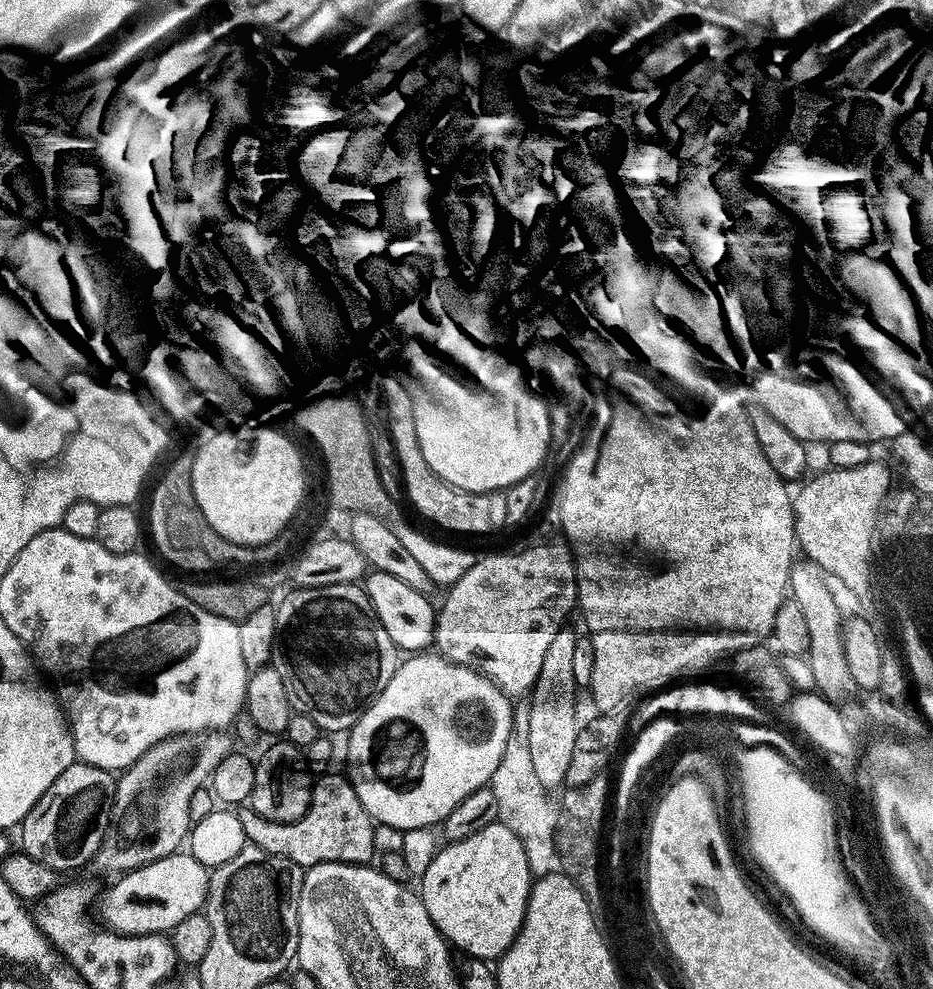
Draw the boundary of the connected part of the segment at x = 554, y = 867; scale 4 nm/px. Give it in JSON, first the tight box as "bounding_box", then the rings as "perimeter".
{"bounding_box":[490,736,563,878],"perimeter":[[[514,736],[507,743],[506,752],[494,770],[490,786],[498,798],[499,817],[508,821],[509,827],[522,840],[527,854],[527,864],[533,877],[539,878],[550,873],[563,871],[561,856],[556,846],[556,826],[559,809],[550,800],[551,795],[540,782],[530,757],[530,748],[525,737]]]}

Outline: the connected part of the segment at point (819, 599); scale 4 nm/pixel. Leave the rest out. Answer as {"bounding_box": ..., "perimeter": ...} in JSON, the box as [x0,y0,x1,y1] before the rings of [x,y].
{"bounding_box":[789,558,858,706],"perimeter":[[[807,558],[793,561],[789,591],[791,597],[800,605],[808,627],[809,648],[806,659],[815,677],[816,690],[827,701],[842,706],[858,689],[850,674],[843,648],[844,617],[842,618],[840,608],[824,581],[826,578],[823,571],[813,561]]]}

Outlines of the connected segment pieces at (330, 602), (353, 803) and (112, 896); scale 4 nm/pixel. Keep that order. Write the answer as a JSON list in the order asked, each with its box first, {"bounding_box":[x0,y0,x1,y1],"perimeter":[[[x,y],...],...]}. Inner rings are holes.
[{"bounding_box":[271,583,398,734],"perimeter":[[[359,583],[339,584],[338,586],[322,586],[321,588],[296,588],[278,604],[276,611],[276,636],[272,644],[271,667],[278,670],[278,675],[282,677],[282,683],[286,685],[286,698],[290,698],[290,706],[295,714],[306,714],[306,718],[318,722],[321,733],[329,734],[332,731],[350,730],[362,718],[362,714],[386,690],[386,682],[394,678],[398,667],[398,649],[395,642],[386,634],[382,622],[376,617],[376,611],[372,609],[372,604],[368,601],[368,594]]]},{"bounding_box":[235,775,377,870],"perimeter":[[[321,775],[313,783],[310,806],[306,810],[306,814],[294,822],[274,822],[270,818],[262,818],[262,814],[255,812],[251,806],[237,807],[235,813],[242,822],[245,841],[258,846],[258,850],[266,850],[266,854],[278,854],[278,858],[286,858],[305,870],[326,862],[371,865],[373,863],[372,856],[375,857],[377,855],[377,850],[374,846],[376,824],[366,810],[366,806],[362,806],[362,798],[358,798],[358,794],[347,775],[330,775]]]},{"bounding_box":[99,850,209,936],"perimeter":[[[181,850],[166,858],[158,858],[152,864],[135,868],[132,872],[123,873],[113,883],[117,884],[105,896],[103,893],[99,897],[100,916],[105,920],[103,923],[111,931],[119,932],[121,936],[154,936],[171,933],[183,919],[199,913],[207,905],[209,875],[209,869],[204,868],[202,862],[194,859],[191,851]]]}]

